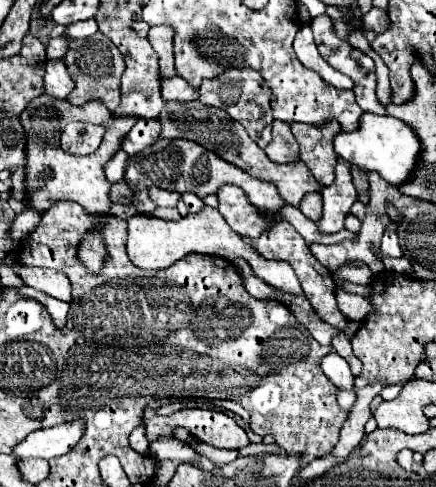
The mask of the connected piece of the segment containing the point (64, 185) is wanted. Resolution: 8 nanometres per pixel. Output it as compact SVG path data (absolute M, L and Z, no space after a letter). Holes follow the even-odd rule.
M43 94L37 96L37 100L31 100L31 104L23 110L19 120L27 132L27 164L25 164L27 204L25 206L37 212L47 212L51 204L69 200L81 204L91 218L109 216L109 208L113 206L113 202L107 196L107 192L111 190L111 182L105 176L105 164L117 154L117 150L121 150L121 140L131 130L137 118L129 118L129 116L113 118L113 114L101 102L87 102L83 106L73 106L67 100L55 100ZM73 120L109 126L95 154L71 156L61 150L59 144L61 132Z

